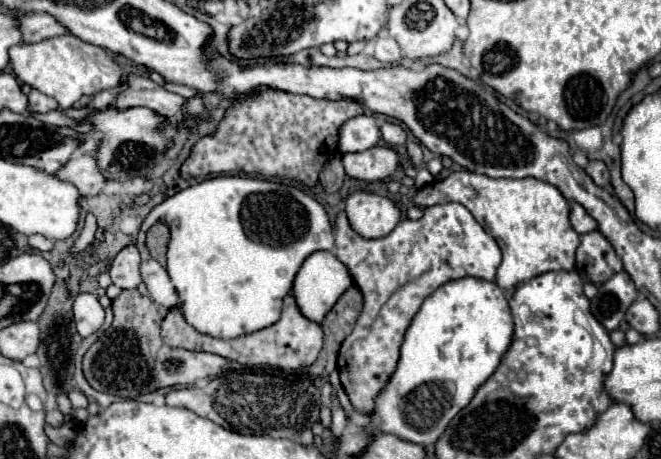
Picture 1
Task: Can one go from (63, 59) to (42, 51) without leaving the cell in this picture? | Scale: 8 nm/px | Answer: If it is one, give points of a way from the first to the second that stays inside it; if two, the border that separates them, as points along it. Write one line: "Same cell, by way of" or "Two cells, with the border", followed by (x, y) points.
Same cell, by way of (54, 55)

